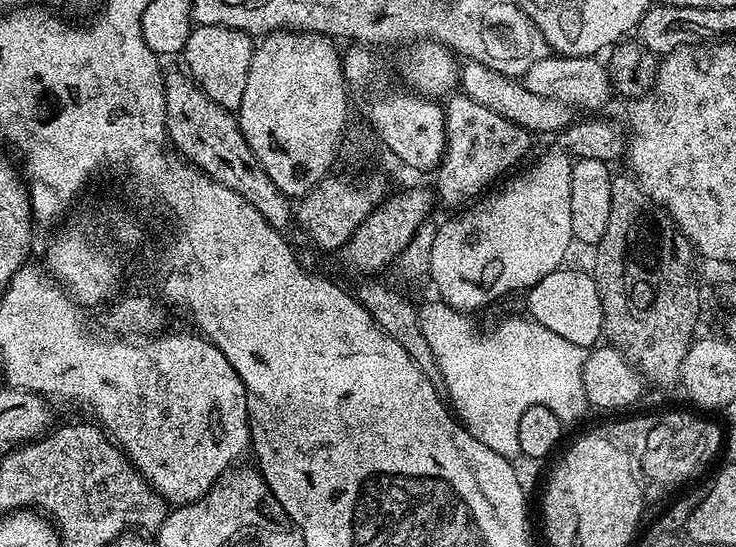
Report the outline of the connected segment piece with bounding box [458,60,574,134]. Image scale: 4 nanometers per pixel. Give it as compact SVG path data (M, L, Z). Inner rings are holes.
M464 60L458 68L458 88L465 96L469 96L478 106L486 106L486 110L494 110L502 118L522 126L527 132L563 132L573 123L574 112L569 105L558 102L554 98L542 98L538 94L530 94L523 83L514 82L513 77L504 76L498 70L490 70L490 66L482 66L482 62Z

